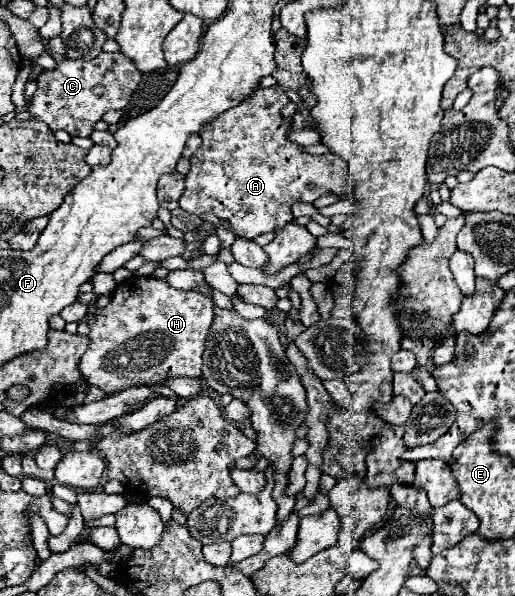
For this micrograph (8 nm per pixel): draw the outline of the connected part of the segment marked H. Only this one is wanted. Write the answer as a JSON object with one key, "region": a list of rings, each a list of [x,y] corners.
{"region":[[[130,277],[122,283],[118,283],[118,287],[112,293],[110,303],[106,305],[106,309],[96,309],[94,311],[96,319],[90,323],[90,339],[92,343],[88,345],[88,351],[84,353],[84,359],[80,361],[80,371],[86,377],[86,381],[90,385],[100,387],[104,393],[114,393],[114,391],[122,391],[128,387],[138,387],[138,385],[158,385],[158,383],[166,383],[168,377],[200,377],[202,375],[202,353],[206,347],[206,335],[210,331],[210,325],[214,321],[214,301],[210,295],[204,295],[200,291],[182,291],[182,289],[174,289],[166,279],[156,279],[156,277]]]}

